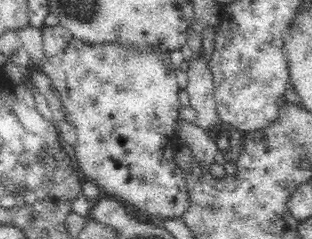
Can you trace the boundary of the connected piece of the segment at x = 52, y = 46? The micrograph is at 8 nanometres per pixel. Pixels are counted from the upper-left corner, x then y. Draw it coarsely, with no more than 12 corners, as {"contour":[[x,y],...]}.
{"contour":[[42,26],[39,68],[103,196],[189,207],[170,52]]}

